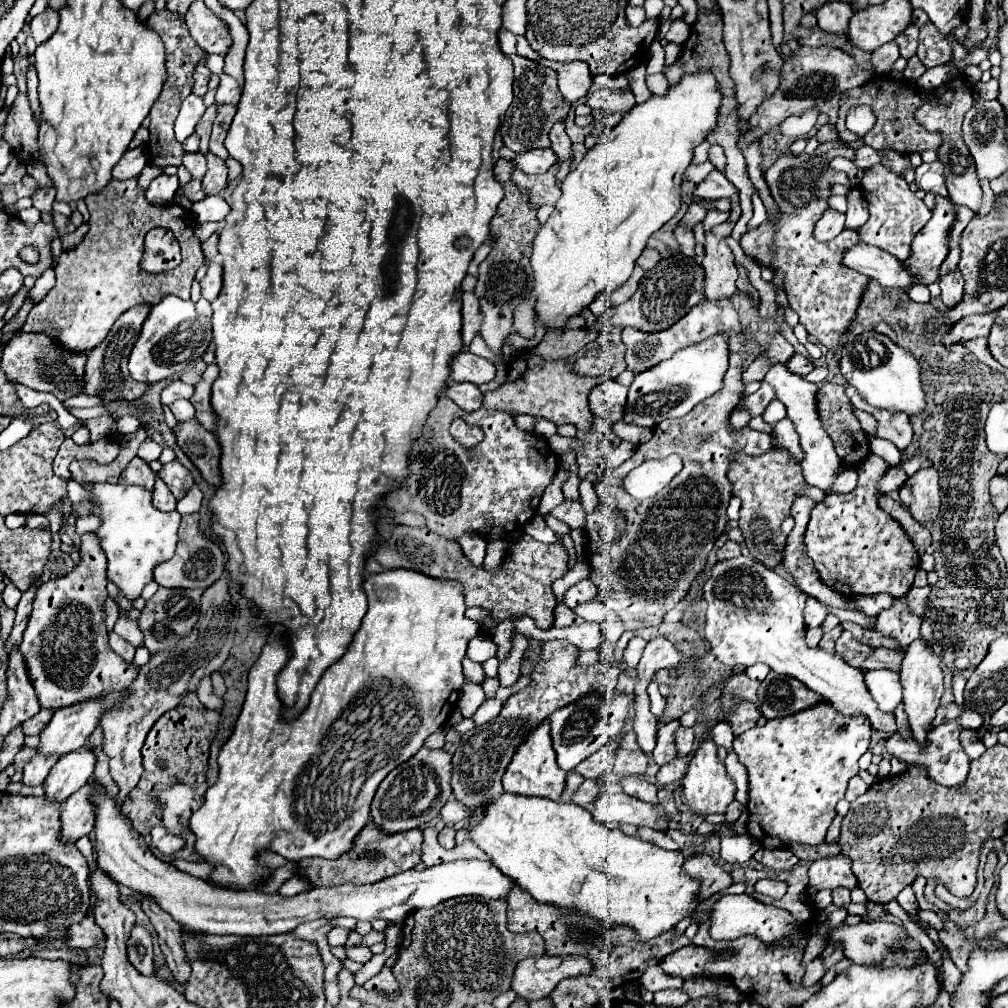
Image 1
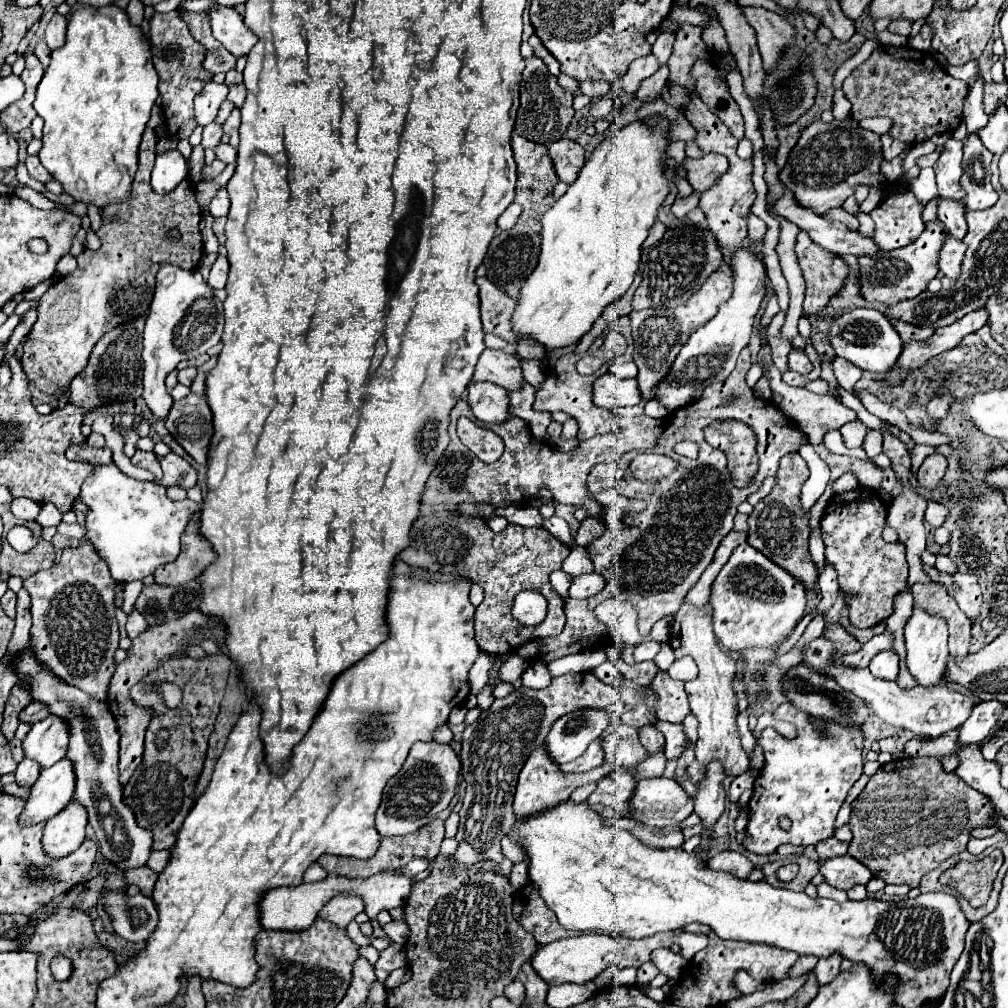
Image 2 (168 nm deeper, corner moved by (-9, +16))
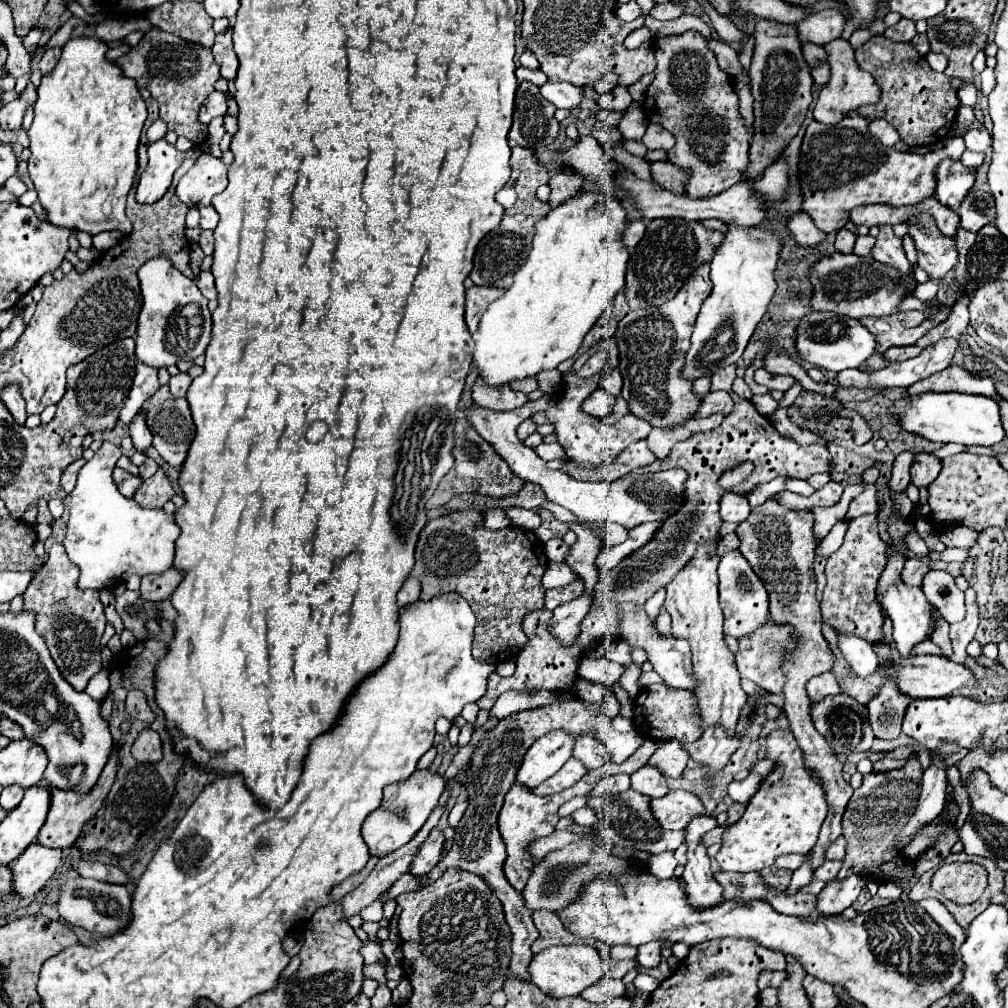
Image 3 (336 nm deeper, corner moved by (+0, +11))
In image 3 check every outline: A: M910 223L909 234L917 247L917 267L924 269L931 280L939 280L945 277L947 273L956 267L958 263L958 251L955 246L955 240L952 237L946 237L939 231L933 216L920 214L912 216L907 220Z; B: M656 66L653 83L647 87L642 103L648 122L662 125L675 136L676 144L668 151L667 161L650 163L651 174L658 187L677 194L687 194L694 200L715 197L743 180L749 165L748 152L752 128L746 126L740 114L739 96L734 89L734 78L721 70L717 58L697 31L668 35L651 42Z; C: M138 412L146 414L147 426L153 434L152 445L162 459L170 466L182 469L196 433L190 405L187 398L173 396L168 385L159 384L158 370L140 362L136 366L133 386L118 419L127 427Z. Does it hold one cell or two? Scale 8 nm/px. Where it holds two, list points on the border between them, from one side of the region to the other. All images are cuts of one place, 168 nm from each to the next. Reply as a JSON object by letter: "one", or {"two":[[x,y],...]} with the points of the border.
{"A":"one","B":{"two":[[667,160],[678,166],[686,167],[691,173],[685,184],[686,193]]},"C":{"two":[[161,385],[139,408],[140,411]]}}

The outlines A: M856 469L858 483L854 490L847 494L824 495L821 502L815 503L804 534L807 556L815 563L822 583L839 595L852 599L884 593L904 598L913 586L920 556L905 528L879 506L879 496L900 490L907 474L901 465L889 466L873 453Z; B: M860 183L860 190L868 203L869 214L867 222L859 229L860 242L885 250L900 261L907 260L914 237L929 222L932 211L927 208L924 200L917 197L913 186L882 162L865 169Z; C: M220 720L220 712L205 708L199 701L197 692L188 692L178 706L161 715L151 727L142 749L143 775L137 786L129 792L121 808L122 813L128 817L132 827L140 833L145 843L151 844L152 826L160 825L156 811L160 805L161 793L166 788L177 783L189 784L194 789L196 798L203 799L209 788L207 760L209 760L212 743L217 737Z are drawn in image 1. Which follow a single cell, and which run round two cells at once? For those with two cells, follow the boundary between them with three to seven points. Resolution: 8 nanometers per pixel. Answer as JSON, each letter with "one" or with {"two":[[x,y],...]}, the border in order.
{"A":{"two":[[892,466],[878,481],[878,490],[881,495]]},"B":"one","C":"one"}

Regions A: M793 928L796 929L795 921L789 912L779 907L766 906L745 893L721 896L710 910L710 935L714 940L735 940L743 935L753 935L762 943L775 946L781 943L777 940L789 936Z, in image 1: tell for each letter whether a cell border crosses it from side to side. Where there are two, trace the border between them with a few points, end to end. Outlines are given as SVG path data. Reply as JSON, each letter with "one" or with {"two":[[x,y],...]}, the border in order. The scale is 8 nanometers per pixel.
{"A":"one"}

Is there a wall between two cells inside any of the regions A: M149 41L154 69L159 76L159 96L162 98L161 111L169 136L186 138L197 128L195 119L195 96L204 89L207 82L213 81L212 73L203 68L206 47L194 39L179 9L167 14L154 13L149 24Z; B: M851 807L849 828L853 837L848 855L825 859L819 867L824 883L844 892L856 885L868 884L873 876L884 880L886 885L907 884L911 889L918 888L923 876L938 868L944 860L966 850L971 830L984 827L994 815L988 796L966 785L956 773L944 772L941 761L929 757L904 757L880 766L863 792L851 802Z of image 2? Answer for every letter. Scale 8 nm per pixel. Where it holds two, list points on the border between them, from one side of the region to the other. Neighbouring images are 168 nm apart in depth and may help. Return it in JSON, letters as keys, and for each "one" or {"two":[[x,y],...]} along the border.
{"A":"one","B":{"two":[[848,855],[860,861],[873,875]]}}

